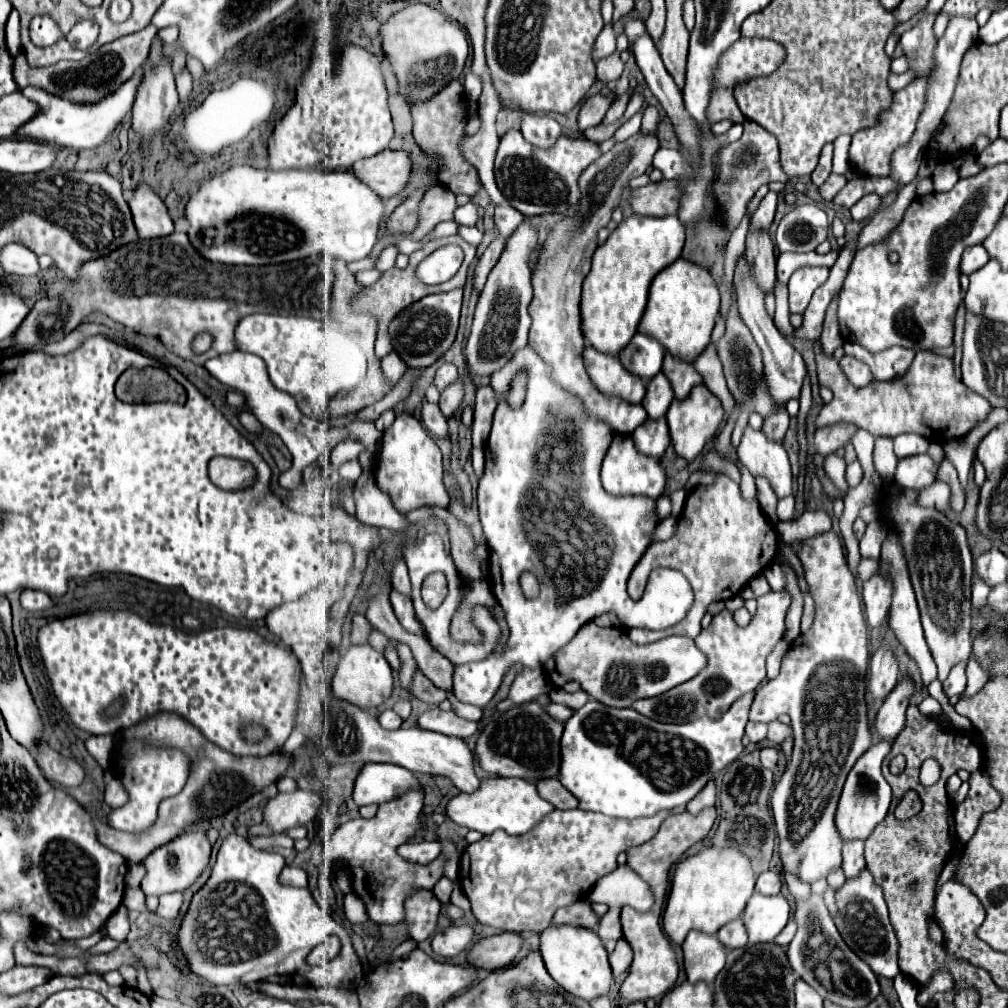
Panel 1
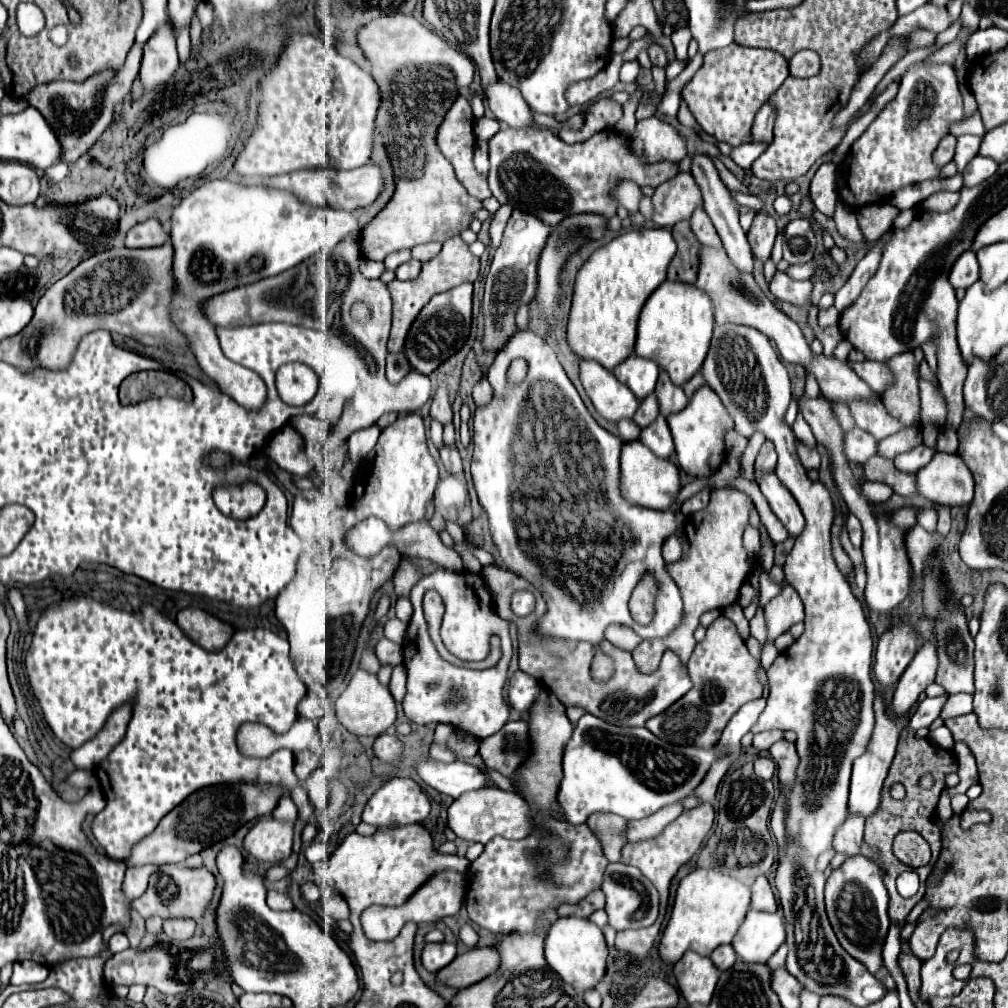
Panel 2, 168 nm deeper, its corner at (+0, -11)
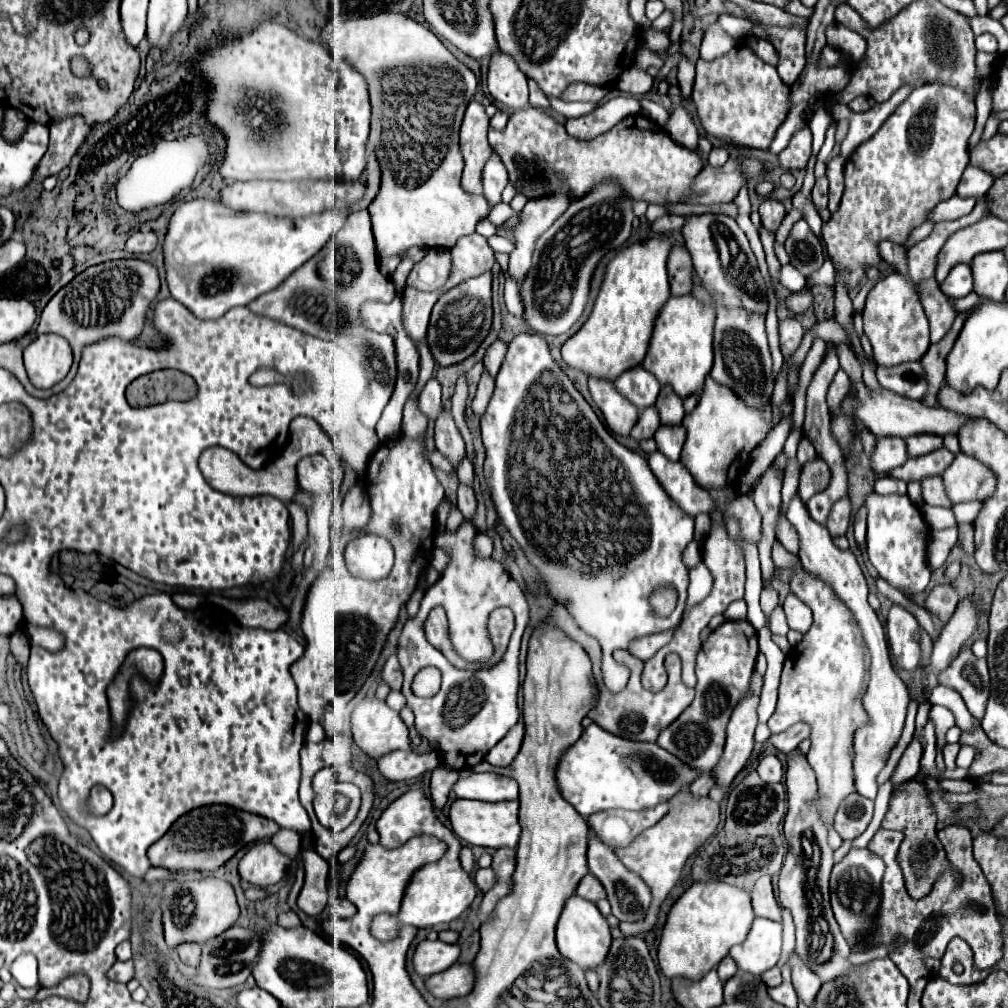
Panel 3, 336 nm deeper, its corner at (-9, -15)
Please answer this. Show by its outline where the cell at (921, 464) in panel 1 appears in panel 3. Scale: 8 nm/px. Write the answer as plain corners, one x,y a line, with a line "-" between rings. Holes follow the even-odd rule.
963,452
943,472
945,490
953,504
969,500
987,500
995,488
995,476
977,458

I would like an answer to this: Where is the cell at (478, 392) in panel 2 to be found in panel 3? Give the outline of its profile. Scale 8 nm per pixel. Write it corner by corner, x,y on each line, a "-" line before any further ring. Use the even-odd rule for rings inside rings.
495,340
487,348
485,358
483,358
483,364
485,364
485,368
489,370
491,376
497,376
497,372
501,368
501,362
503,362
503,356
505,356
505,350
507,350
507,344
503,340

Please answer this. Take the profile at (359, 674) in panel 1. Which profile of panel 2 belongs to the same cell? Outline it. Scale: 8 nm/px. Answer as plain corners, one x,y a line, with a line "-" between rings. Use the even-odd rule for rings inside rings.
358,668
348,684
348,688
336,700
336,716
338,722
356,736
378,736
390,730
396,720
396,702
388,690
388,686
380,684
376,674
370,674

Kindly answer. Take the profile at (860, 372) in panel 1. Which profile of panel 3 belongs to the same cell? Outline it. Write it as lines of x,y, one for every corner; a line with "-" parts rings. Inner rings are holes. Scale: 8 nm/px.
905,362
895,368
877,368
877,380
885,390
891,390
899,396
921,400
925,396
925,370
921,362

